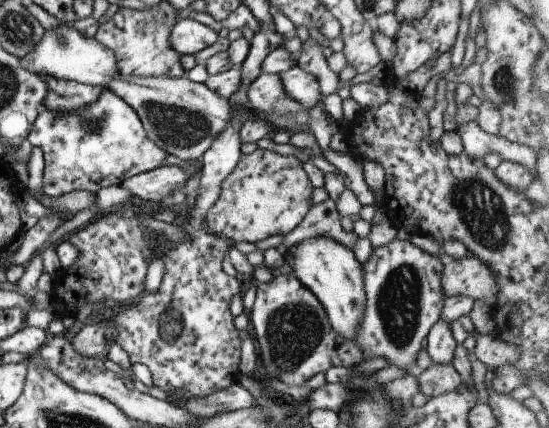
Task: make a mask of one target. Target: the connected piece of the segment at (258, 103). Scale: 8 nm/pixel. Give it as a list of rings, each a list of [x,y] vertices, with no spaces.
[[[261,73],[249,85],[246,95],[250,108],[255,110],[279,114],[306,111],[284,93],[279,75],[273,73]]]

